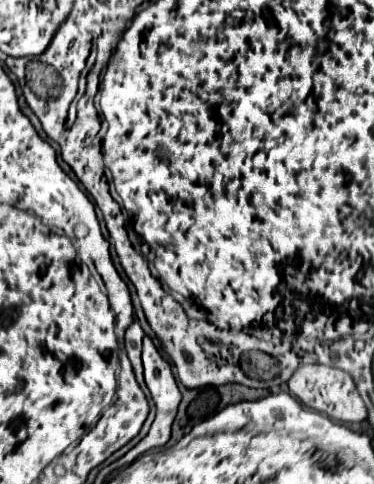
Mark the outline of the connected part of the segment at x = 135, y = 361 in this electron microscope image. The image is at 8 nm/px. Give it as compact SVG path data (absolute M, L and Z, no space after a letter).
M134 315L130 327L126 329L126 351L128 351L128 357L136 369L136 373L140 373L140 351L142 351L142 337L144 337L144 331Z

